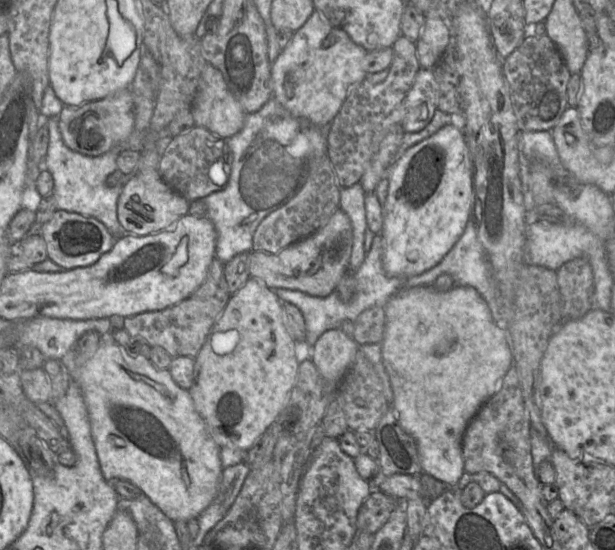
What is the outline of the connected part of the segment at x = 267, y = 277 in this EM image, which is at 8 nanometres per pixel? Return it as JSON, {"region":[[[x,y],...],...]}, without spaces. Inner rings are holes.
{"region":[[[338,208],[315,233],[277,253],[252,250],[249,253],[250,277],[270,289],[299,290],[312,296],[324,297],[332,293],[348,270],[352,251],[353,230],[350,218]]]}

